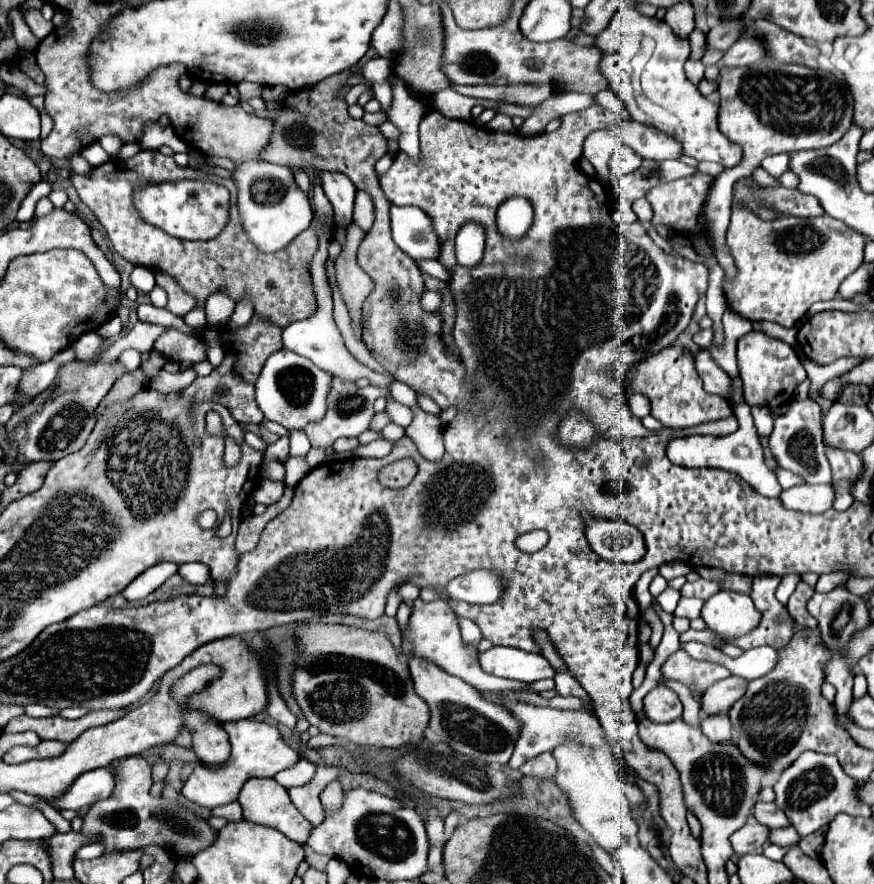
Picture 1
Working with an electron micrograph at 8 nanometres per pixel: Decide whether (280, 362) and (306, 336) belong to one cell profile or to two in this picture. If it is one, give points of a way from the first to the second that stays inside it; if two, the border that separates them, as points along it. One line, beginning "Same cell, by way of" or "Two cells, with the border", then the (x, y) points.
Two cells, with the border (284, 348), (310, 359), (316, 366), (331, 372), (335, 377)

